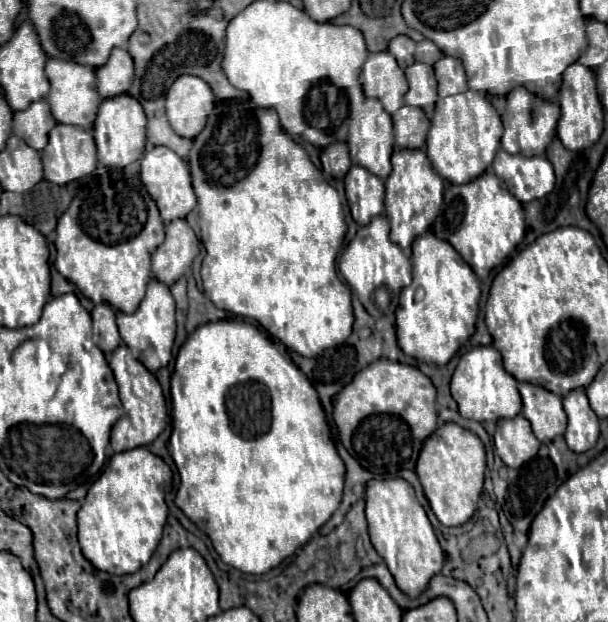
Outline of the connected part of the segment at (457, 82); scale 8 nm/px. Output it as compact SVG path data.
M443 56L435 64L435 76L437 76L437 82L439 82L439 96L441 98L469 90L465 68L463 68L461 60L457 60L457 58Z

